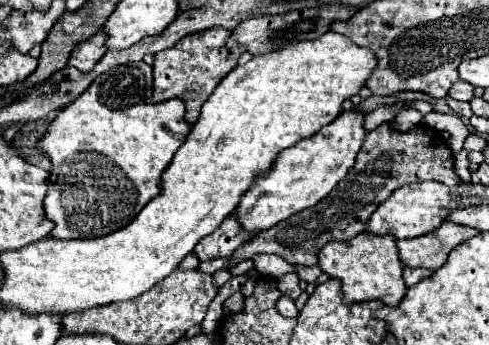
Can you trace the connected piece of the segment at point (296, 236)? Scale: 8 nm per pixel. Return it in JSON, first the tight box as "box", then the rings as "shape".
{"box":[224,124,460,270],"shape":[[[382,124],[376,130],[368,132],[356,164],[350,168],[348,176],[344,176],[344,180],[340,180],[340,184],[320,204],[306,208],[296,216],[290,216],[270,230],[256,232],[252,240],[236,248],[236,252],[230,256],[230,264],[224,266],[224,270],[230,270],[238,262],[254,258],[258,254],[276,254],[294,266],[314,266],[318,264],[318,252],[326,242],[348,240],[364,232],[368,218],[376,210],[376,204],[380,206],[396,188],[422,180],[434,180],[446,186],[460,184],[450,148],[446,148],[446,144],[438,140],[432,130],[428,134],[426,130],[410,130],[402,134],[394,132],[388,124]]]}

